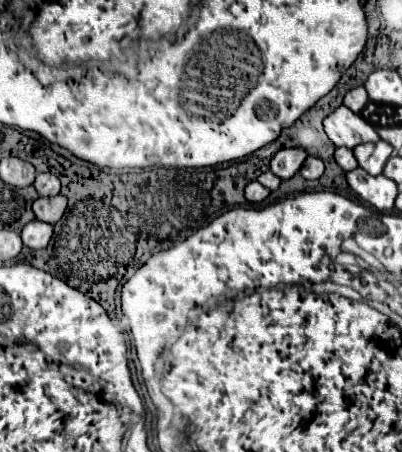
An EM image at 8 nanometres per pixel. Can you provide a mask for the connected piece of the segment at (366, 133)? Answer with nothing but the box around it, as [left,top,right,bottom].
[324,104,378,148]

